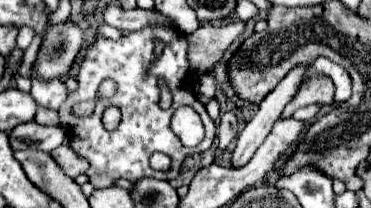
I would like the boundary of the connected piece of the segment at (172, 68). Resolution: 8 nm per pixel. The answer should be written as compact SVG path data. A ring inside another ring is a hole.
M149 27L137 33L125 33L125 37L121 41L111 41L101 37L97 43L93 43L87 51L87 57L81 63L81 71L79 71L79 89L77 93L71 93L67 97L67 101L63 103L63 107L59 109L59 117L63 123L69 125L69 133L67 133L67 145L73 145L73 149L89 159L89 181L93 183L93 187L103 189L103 187L111 187L117 179L129 179L129 181L137 181L141 177L155 177L155 179L165 179L171 181L179 175L181 163L187 155L191 153L203 153L213 145L215 139L215 123L209 119L205 107L197 101L197 97L187 91L187 81L189 81L189 63L187 63L187 41L183 37L181 31L177 29L161 29L161 27ZM163 41L165 47L159 55L159 59L155 59L155 43ZM103 79L113 79L119 89L115 93L115 97L107 99L107 101L97 101L95 111L87 117L77 117L71 109L73 105L77 105L79 101L89 101L95 99L97 95L97 85ZM159 79L163 79L163 83L167 85L167 89L173 95L173 103L167 111L163 111L159 107L159 99L161 99L161 87L159 87ZM113 105L121 111L121 121L119 127L113 131L107 131L103 125L103 111ZM179 105L197 105L197 113L201 115L201 121L205 125L205 139L195 147L189 149L185 147L179 137L171 131L169 121L173 111ZM159 151L173 157L171 159L171 169L169 171L153 171L149 167L149 157Z

